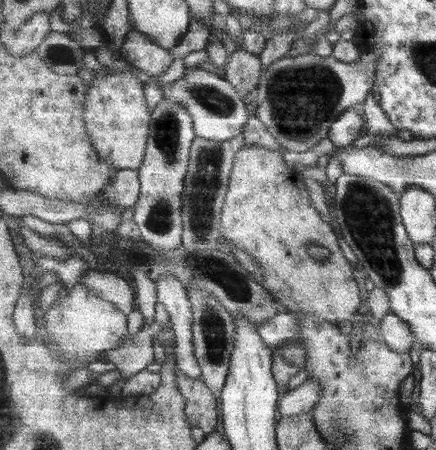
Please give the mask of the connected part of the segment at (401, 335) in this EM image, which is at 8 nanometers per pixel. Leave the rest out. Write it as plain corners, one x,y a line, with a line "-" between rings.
394,312
387,314
386,318
380,321
378,337
384,339
394,352
400,354
410,352
417,342
410,325

